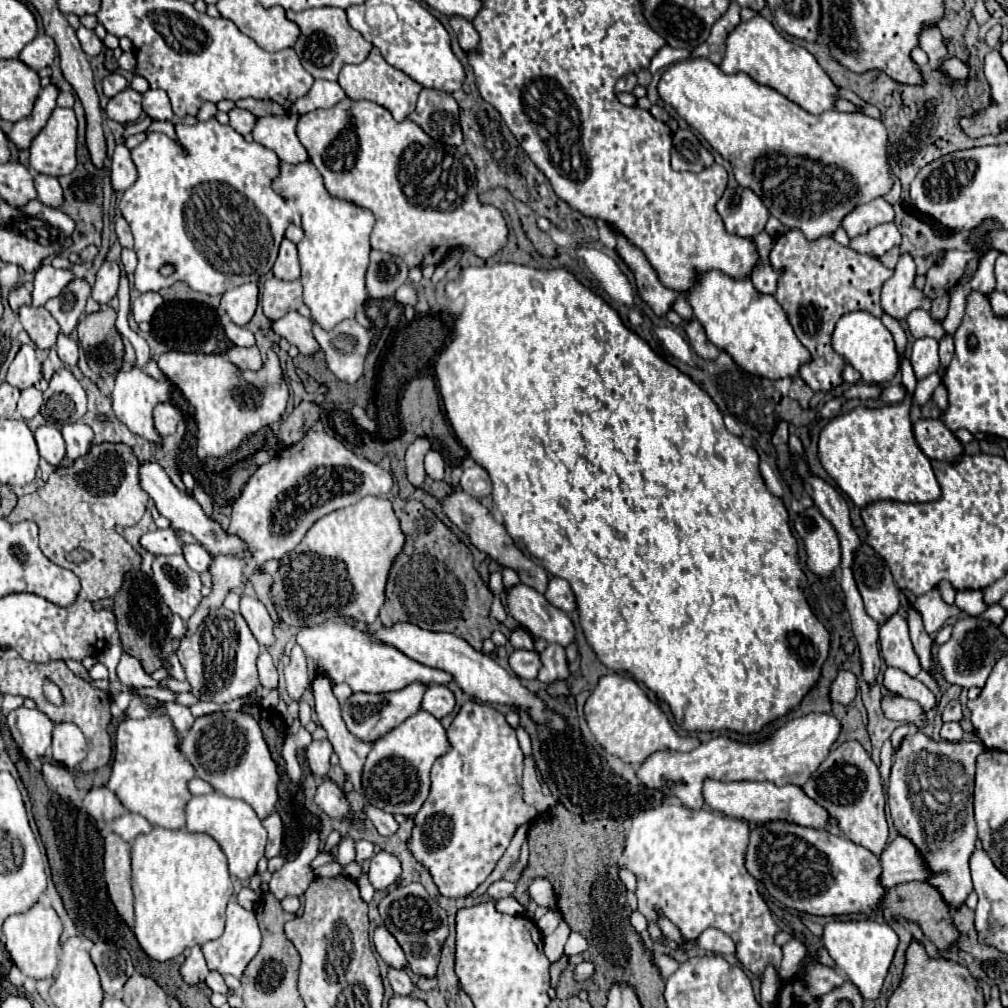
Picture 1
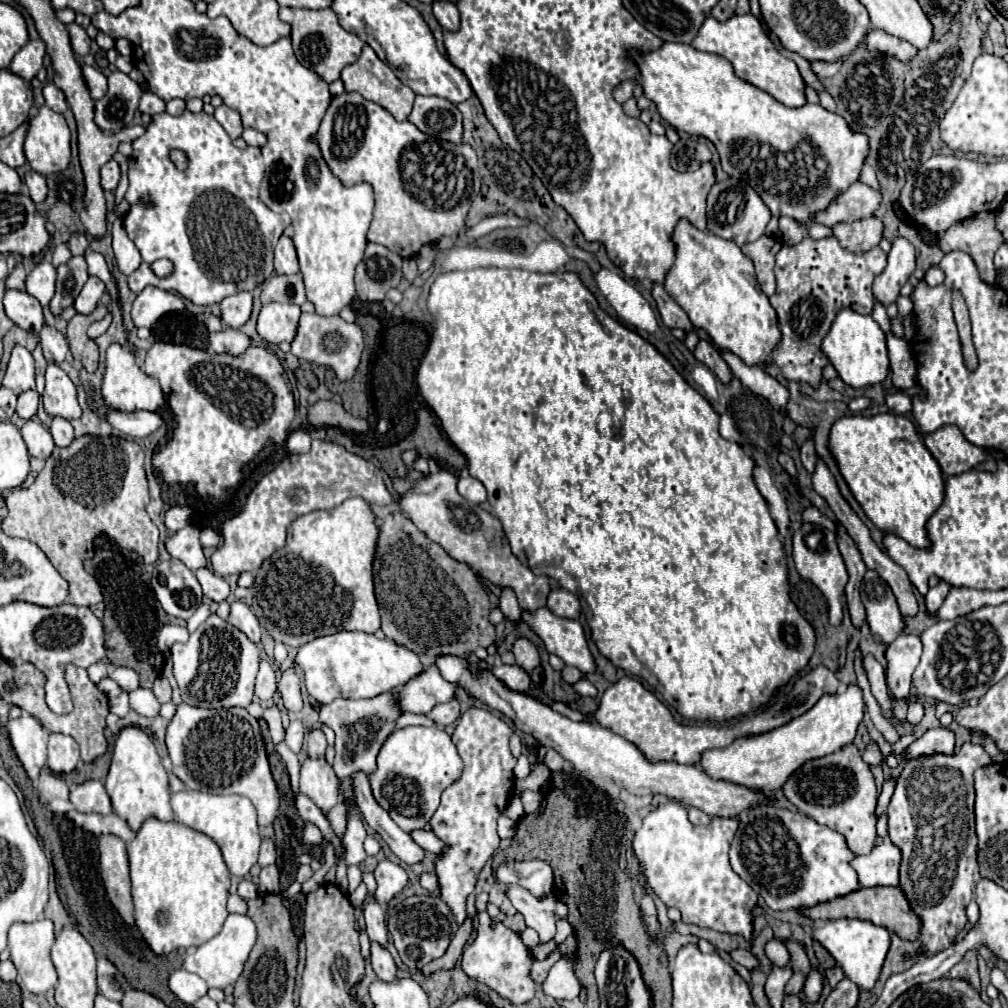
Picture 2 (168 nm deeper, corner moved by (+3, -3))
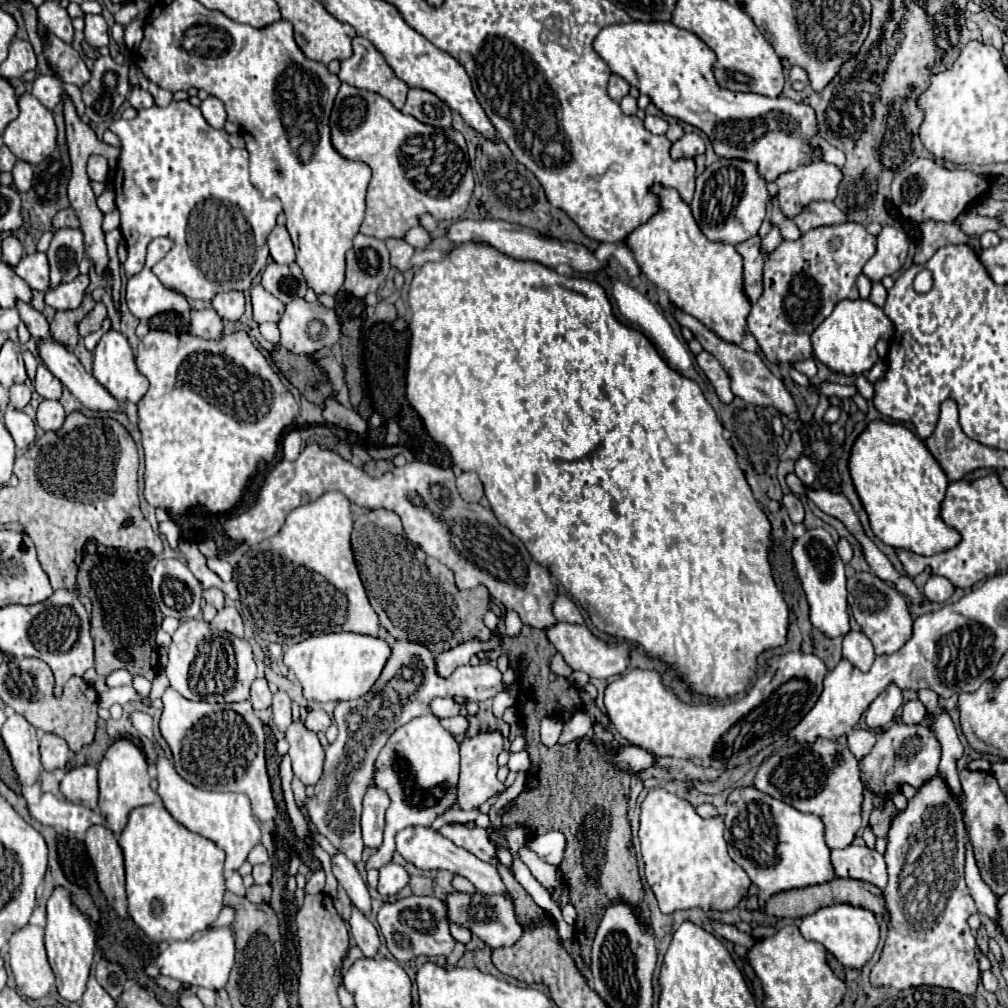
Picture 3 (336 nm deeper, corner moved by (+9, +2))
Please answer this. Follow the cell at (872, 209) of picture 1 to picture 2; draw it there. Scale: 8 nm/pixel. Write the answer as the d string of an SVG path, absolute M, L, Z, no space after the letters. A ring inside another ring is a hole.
M854 181L846 191L840 191L826 209L816 211L810 221L828 227L840 221L858 221L860 217L874 215L878 205L880 205L880 193L860 181Z

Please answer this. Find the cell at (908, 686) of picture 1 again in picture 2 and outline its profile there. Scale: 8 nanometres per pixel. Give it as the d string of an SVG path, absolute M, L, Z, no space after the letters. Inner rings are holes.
M910 701L910 703L908 703L908 723L912 723L912 725L920 723L922 715L924 715L922 703L920 703L920 701Z

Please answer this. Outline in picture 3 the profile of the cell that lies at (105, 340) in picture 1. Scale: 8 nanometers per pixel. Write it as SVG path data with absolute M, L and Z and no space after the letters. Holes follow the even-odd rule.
M86 294L86 298L82 300L82 304L74 310L64 310L64 312L56 312L54 320L52 320L52 338L60 344L64 344L66 348L74 350L78 344L78 324L80 320L96 306L94 298L90 294Z

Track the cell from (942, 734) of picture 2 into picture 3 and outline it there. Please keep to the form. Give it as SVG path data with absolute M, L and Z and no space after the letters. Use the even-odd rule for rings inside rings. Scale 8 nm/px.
M890 724L886 732L878 738L872 752L860 762L860 770L864 772L864 784L870 786L874 792L892 798L892 788L896 788L900 782L908 782L914 788L920 788L926 780L930 780L938 770L940 760L940 748L938 740L934 740L934 732L930 732L930 726L924 724Z

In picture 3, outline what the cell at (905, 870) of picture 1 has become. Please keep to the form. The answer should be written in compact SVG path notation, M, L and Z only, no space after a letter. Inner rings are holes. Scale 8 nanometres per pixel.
M850 844L842 850L832 850L832 864L838 878L854 878L884 888L888 882L884 856L868 846Z

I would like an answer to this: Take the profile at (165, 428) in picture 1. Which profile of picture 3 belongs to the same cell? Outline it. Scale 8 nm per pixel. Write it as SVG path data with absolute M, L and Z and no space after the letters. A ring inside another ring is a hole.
M40 340L38 350L46 368L72 392L82 406L96 412L122 412L120 402L82 368L72 350L52 340Z

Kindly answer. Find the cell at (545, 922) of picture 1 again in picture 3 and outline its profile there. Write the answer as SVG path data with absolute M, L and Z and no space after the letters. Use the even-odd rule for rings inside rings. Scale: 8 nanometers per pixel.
M458 892L458 894L448 896L446 906L448 906L450 922L458 922L458 924L466 926L470 932L480 936L480 940L486 946L490 946L492 950L502 948L502 946L514 946L522 936L522 928L516 922L516 918L512 916L512 906L500 906L500 908L490 910L490 896L484 896L484 894L468 896L464 892ZM490 912L492 912L492 916L490 916Z

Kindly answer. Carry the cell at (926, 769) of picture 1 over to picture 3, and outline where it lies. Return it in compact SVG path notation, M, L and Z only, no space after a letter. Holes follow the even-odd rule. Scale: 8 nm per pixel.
M940 774L926 780L916 794L908 800L906 808L896 812L888 830L888 846L884 852L888 866L888 886L884 888L886 908L890 912L888 938L882 948L880 960L872 968L870 980L874 986L892 986L898 990L910 986L942 986L954 988L962 994L974 996L980 970L976 960L976 940L968 926L968 916L976 912L976 904L964 882L964 858L966 858L966 822L960 800L950 792L946 780Z

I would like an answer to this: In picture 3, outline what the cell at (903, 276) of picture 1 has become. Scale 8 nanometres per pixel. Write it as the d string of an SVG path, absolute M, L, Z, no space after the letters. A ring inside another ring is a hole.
M884 226L876 240L878 250L864 266L864 274L872 282L880 282L884 276L898 272L908 256L908 238L900 228Z

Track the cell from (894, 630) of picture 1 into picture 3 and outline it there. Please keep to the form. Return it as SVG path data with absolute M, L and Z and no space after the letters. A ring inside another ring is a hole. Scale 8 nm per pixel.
M890 684L884 688L884 692L870 704L868 712L866 712L866 724L870 728L878 728L878 726L886 726L896 710L902 706L902 690L896 684Z

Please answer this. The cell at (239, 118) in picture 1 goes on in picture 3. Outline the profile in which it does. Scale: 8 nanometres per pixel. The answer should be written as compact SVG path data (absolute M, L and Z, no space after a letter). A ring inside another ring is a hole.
M206 98L202 104L200 104L200 110L202 110L202 116L206 118L206 122L212 126L212 128L224 128L228 116L226 116L226 108L224 104L218 100L218 98Z

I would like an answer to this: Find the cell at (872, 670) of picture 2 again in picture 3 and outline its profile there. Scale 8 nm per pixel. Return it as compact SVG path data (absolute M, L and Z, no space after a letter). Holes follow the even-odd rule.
M850 632L850 634L844 636L842 654L844 654L846 660L850 660L862 672L868 672L870 670L870 664L876 658L874 646L870 644L870 640L862 632Z

